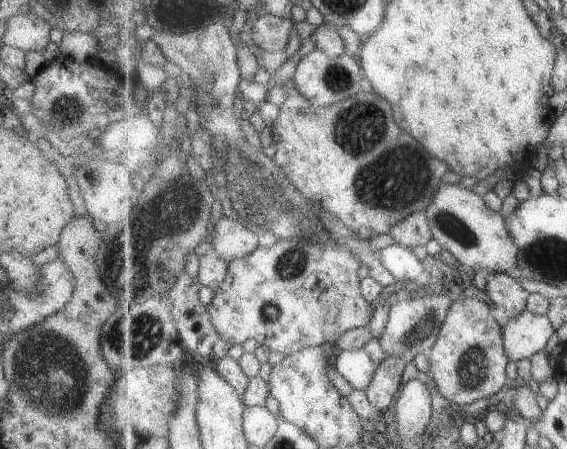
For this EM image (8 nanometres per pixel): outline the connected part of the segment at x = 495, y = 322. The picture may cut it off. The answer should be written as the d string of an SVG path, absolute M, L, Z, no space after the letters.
M461 297L452 305L440 337L428 354L434 379L450 401L470 405L506 387L510 381L508 365L513 359L508 355L503 322L498 311L482 299Z

